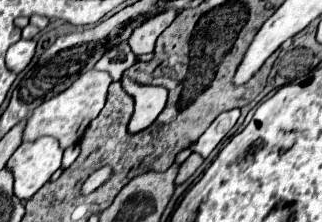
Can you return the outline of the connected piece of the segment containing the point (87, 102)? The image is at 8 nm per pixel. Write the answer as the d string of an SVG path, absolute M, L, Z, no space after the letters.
M91 69L91 71L81 73L79 79L71 87L67 87L63 93L51 97L49 101L43 101L35 109L35 113L27 121L23 141L33 141L33 139L39 139L43 135L49 135L49 137L55 137L63 149L67 149L69 145L75 145L79 141L79 127L81 127L81 135L83 135L87 125L103 109L105 99L107 99L107 89L111 83L113 83L113 79L105 71Z

